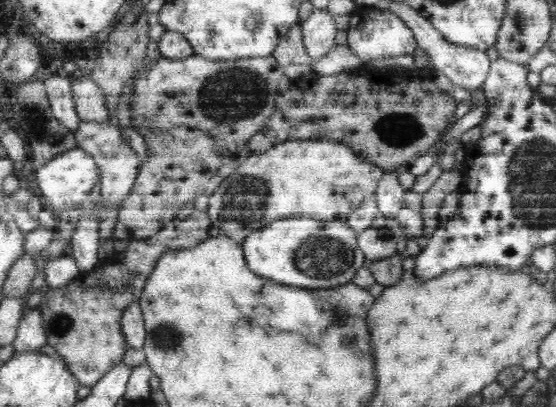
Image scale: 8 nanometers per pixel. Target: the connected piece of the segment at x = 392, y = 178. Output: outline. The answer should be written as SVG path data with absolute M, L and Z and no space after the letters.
M398 171L386 172L379 179L376 193L372 199L376 202L380 214L396 217L404 204L404 187L398 182Z

